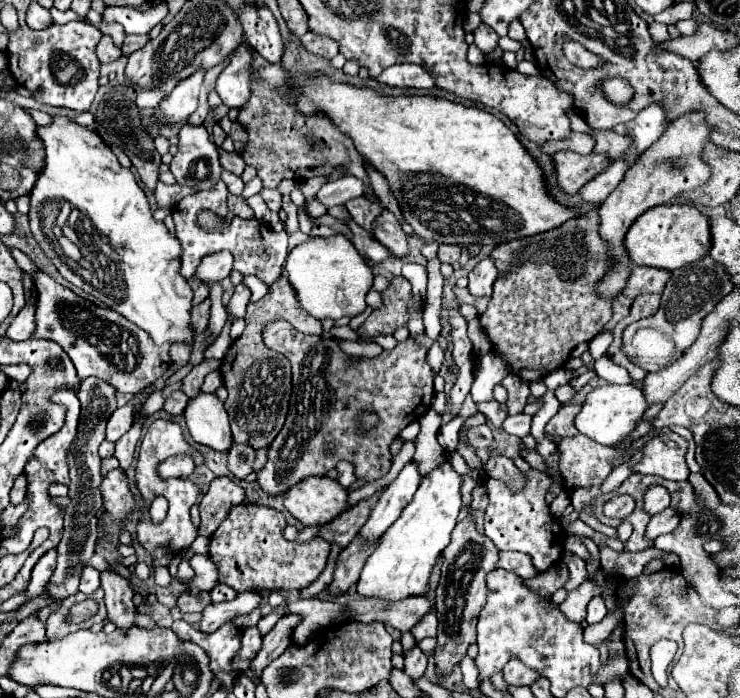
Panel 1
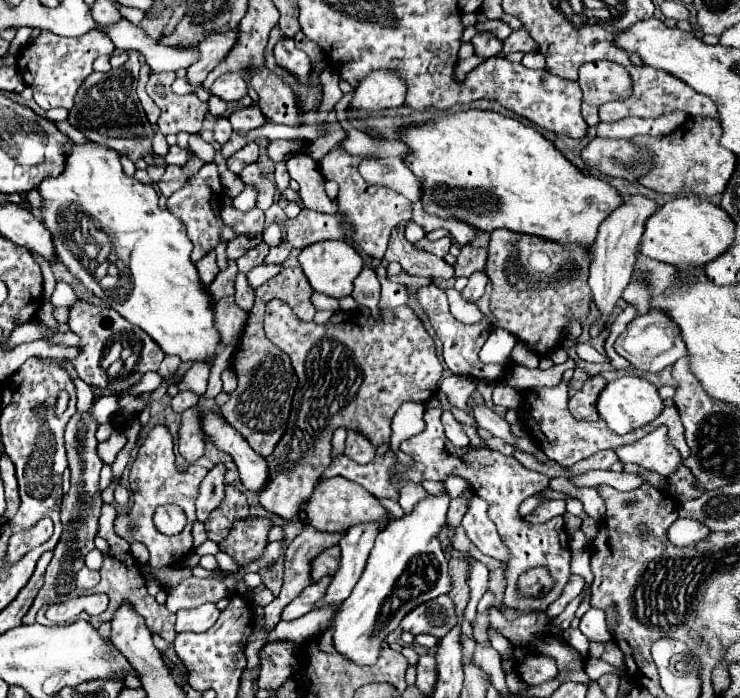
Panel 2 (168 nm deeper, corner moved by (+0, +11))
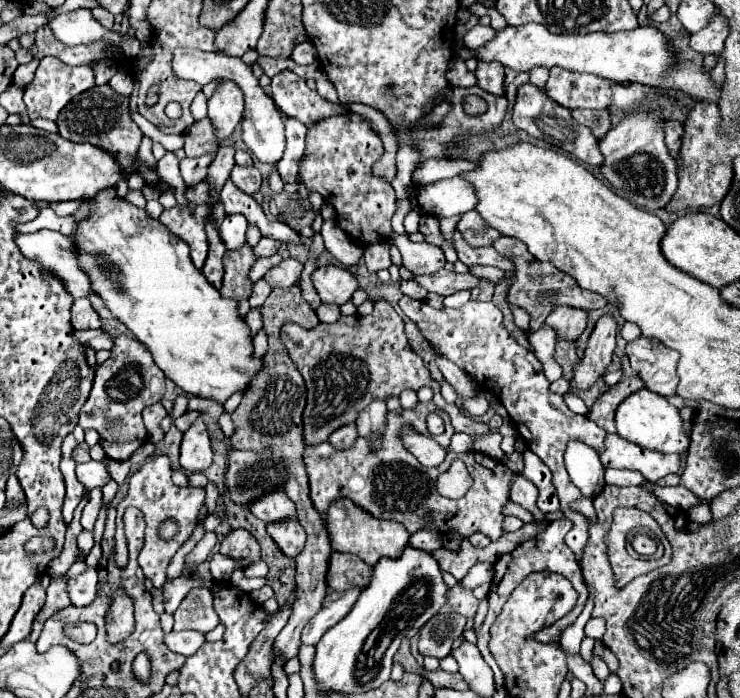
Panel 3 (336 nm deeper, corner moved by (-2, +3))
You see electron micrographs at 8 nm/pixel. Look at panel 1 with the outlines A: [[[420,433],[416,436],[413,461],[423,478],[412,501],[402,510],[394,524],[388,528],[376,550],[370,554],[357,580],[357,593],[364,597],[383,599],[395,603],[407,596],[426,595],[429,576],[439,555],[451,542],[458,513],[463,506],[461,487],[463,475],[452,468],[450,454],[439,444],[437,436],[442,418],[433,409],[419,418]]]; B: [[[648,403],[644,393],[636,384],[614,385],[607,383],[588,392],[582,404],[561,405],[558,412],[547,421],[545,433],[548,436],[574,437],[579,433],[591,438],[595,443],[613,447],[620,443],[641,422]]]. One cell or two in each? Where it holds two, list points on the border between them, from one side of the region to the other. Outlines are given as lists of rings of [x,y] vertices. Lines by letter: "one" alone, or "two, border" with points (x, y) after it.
A: two, border (447, 453), (441, 462), (423, 477)
B: two, border (582, 404), (573, 420), (578, 433)

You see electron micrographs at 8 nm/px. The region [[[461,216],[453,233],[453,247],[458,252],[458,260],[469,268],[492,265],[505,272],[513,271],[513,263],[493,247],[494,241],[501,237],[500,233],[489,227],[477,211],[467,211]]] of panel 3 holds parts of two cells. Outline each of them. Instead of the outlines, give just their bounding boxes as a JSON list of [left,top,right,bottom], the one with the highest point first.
[[455,211,501,247],[453,230,514,272]]

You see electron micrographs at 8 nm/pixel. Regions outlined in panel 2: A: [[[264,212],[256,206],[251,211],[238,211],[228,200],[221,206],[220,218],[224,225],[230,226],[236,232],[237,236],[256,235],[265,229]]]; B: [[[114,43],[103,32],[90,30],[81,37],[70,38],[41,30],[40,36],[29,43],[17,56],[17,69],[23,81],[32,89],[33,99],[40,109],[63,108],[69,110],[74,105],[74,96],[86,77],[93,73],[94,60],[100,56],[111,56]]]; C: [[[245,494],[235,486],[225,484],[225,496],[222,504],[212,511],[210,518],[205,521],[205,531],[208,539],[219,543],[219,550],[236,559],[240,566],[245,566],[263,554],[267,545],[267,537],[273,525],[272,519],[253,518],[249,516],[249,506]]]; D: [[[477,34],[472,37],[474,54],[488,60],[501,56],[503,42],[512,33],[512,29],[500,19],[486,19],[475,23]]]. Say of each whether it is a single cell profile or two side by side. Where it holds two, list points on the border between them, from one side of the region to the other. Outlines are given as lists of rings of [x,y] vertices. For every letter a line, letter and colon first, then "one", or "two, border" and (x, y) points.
A: one
B: one
C: two, border (248, 516), (237, 520), (231, 526), (226, 537), (219, 543)
D: two, border (477, 32), (486, 31), (492, 33), (499, 40), (503, 41)

